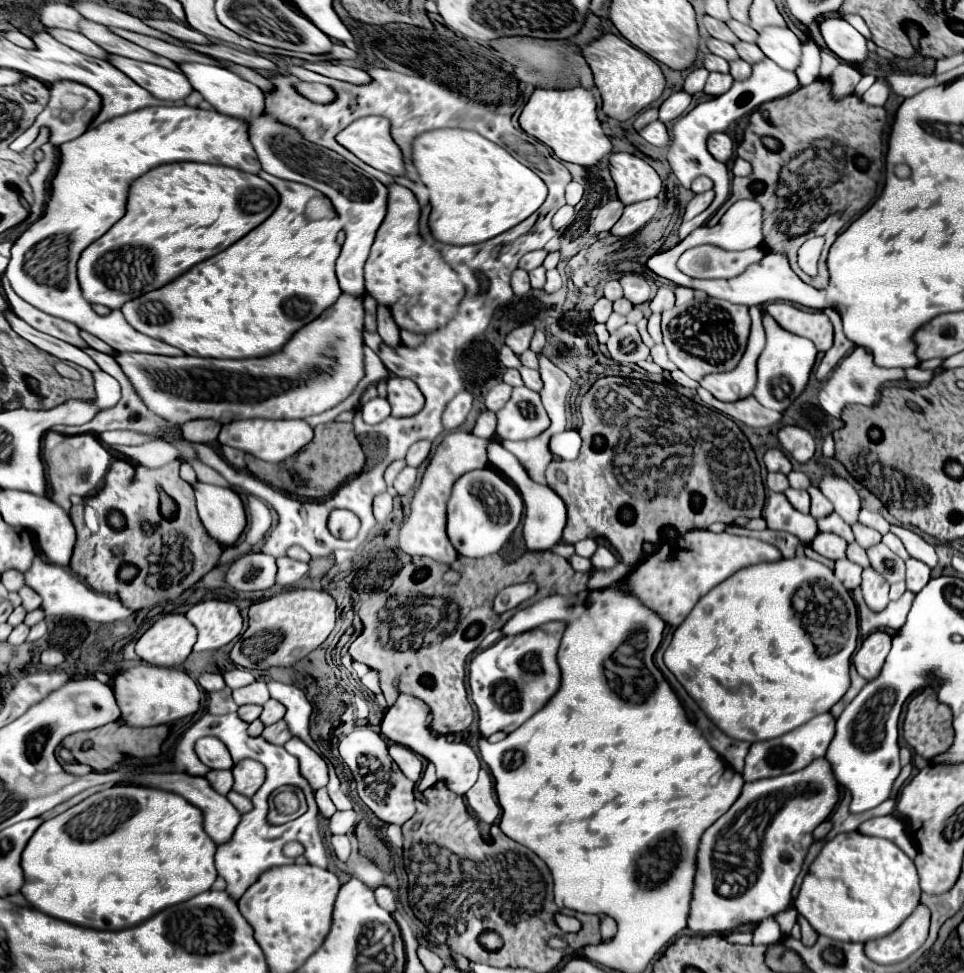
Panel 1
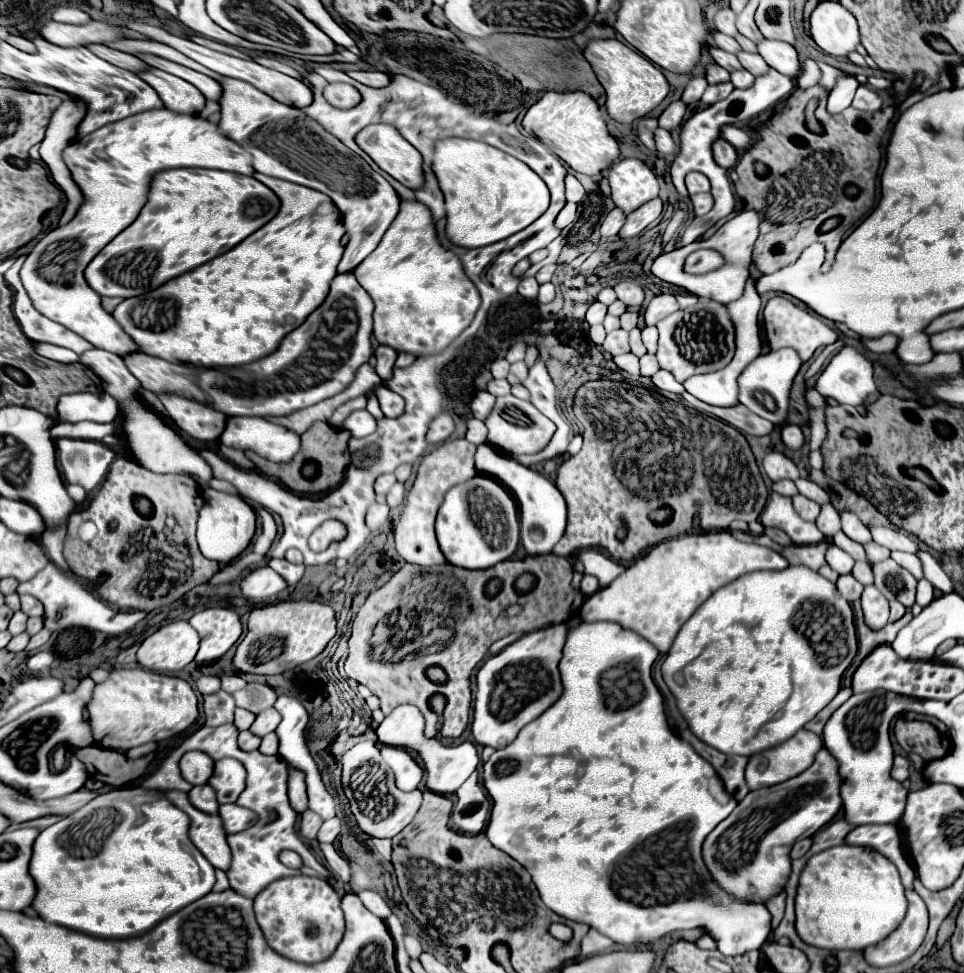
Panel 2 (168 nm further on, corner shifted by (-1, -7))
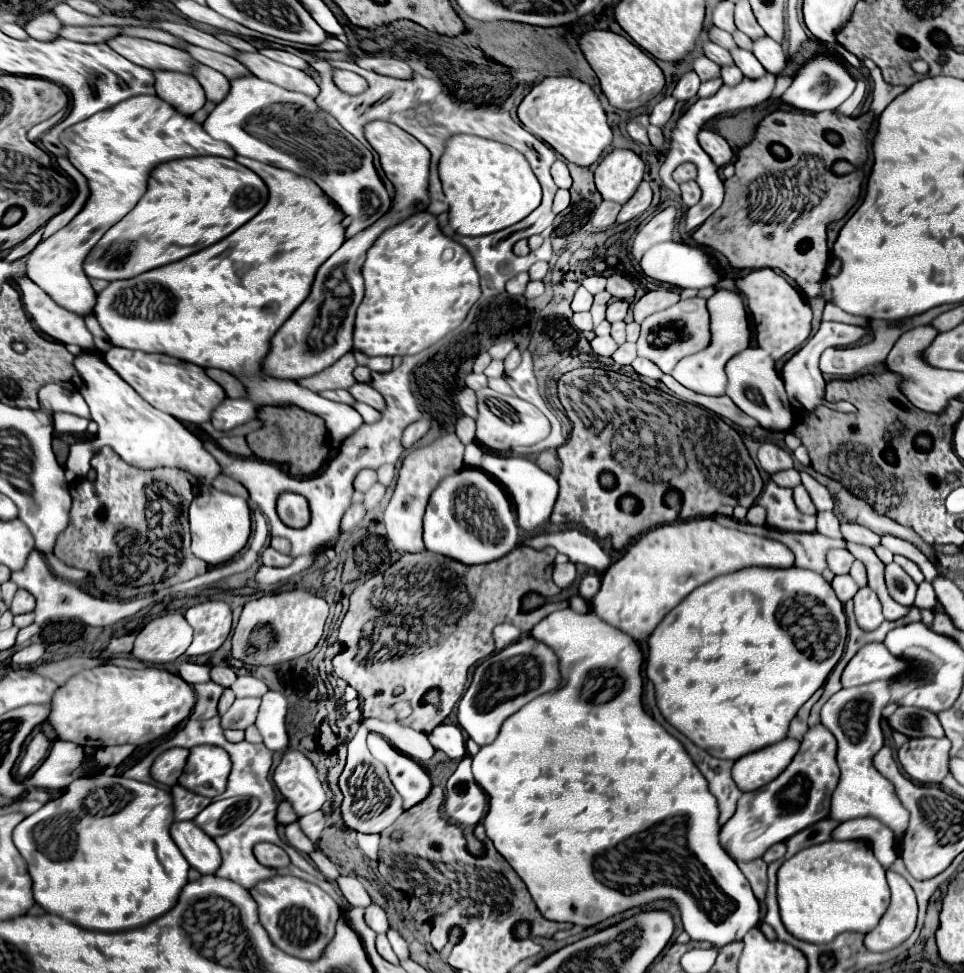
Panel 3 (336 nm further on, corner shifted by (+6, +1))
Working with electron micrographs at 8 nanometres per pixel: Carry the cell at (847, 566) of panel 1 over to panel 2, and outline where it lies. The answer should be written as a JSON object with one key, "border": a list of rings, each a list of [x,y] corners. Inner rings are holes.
{"border":[[[841,575],[839,581],[837,581],[837,589],[839,589],[839,593],[841,593],[849,603],[853,603],[855,599],[861,597],[863,585],[861,585],[853,575]]]}

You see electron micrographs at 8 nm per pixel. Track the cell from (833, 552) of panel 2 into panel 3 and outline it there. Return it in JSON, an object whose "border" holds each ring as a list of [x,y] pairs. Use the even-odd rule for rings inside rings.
{"border":[[[830,549],[826,555],[826,561],[828,561],[828,567],[834,571],[834,575],[840,575],[850,571],[854,557],[848,549]]]}

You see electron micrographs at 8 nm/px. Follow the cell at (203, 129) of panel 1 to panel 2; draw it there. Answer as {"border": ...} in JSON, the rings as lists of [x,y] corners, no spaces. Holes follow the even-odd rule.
{"border":[[[165,107],[143,111],[75,139],[65,147],[63,159],[75,183],[81,187],[85,201],[71,223],[49,231],[33,247],[21,267],[21,281],[39,313],[79,333],[95,347],[125,357],[135,353],[137,345],[127,339],[127,333],[113,315],[101,307],[101,297],[83,277],[85,267],[115,235],[137,219],[155,173],[175,167],[205,167],[253,175],[253,159],[235,141],[223,137],[217,125],[207,119],[199,115],[179,115]]]}

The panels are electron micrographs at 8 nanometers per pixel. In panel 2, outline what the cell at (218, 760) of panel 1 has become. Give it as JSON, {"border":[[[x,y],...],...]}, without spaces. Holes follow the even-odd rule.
{"border":[[[189,751],[179,761],[181,777],[191,785],[203,785],[213,775],[213,761],[201,751]]]}

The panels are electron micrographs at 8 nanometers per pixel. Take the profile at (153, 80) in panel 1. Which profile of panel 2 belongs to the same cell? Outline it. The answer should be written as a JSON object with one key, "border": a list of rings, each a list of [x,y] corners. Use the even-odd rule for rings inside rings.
{"border":[[[159,69],[143,71],[143,73],[139,73],[139,77],[143,81],[147,81],[159,93],[163,105],[175,113],[187,113],[187,115],[197,113],[199,115],[205,107],[203,93],[181,77],[175,77],[171,73],[159,71]]]}

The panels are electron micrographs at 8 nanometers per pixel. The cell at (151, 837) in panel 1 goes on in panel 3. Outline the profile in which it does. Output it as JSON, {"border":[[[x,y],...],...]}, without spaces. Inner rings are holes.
{"border":[[[122,775],[80,777],[68,785],[62,797],[48,801],[14,829],[14,845],[28,863],[34,901],[44,911],[60,915],[84,929],[124,931],[146,925],[170,911],[182,887],[188,883],[190,863],[182,859],[170,837],[172,821],[172,795],[156,785]],[[100,789],[102,797],[98,799],[96,795],[96,807],[88,805],[88,797]]]}

